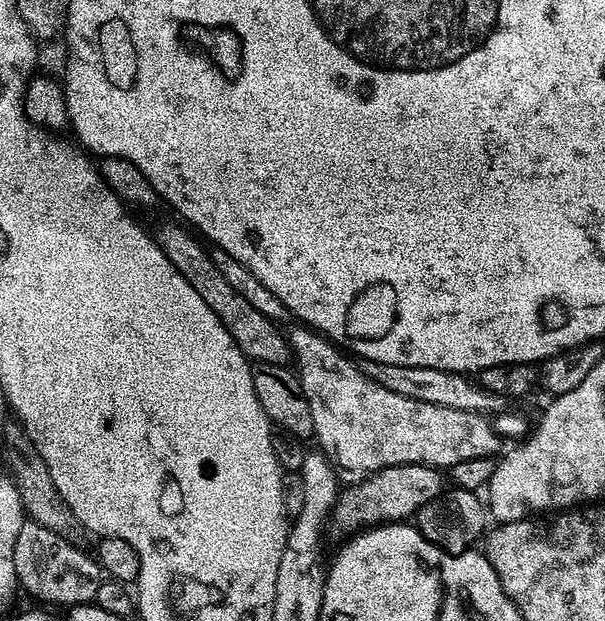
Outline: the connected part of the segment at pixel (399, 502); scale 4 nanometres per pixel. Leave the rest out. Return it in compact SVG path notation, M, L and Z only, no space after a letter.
M423 464L388 466L351 484L354 485L347 492L345 489L339 495L332 515L333 526L335 524L336 527L343 528L346 534L354 534L379 524L409 521L426 503L443 495L448 488L443 469Z

